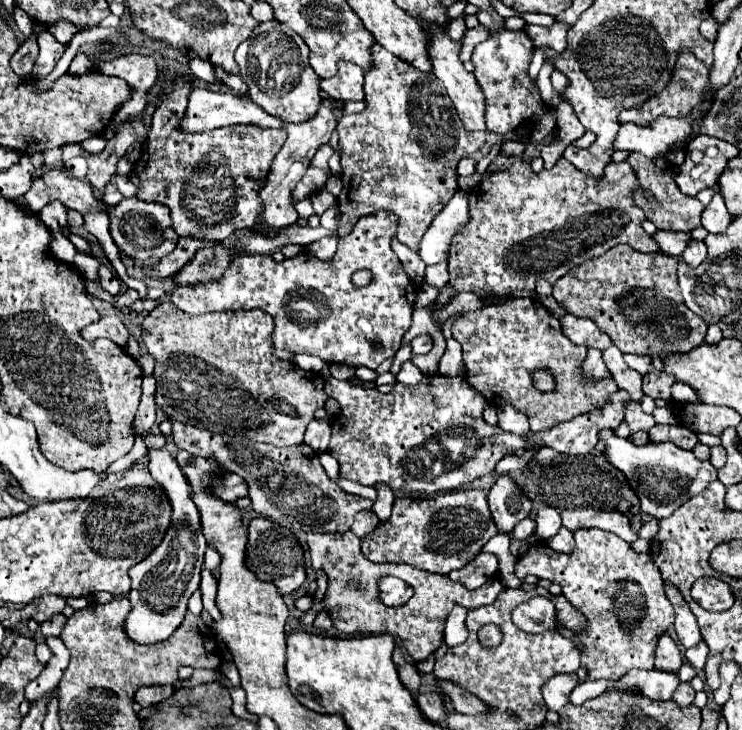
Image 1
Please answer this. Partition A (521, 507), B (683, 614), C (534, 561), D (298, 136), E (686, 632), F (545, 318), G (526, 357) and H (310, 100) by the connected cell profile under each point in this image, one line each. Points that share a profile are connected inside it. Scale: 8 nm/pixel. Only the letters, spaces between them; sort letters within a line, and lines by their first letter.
A
B E
C
D
F G
H

